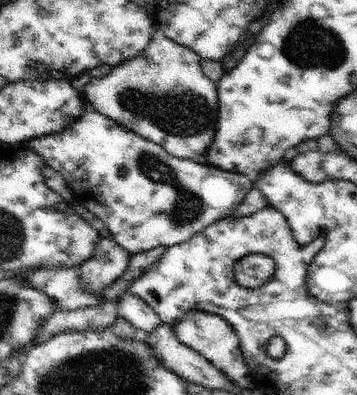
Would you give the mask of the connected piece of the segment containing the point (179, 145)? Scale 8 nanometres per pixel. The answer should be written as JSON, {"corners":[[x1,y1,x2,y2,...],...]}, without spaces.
{"corners":[[154,31,147,48,103,78,92,78,83,96,97,112,162,146,171,156,204,162,218,122,219,91,201,69,201,58]]}

